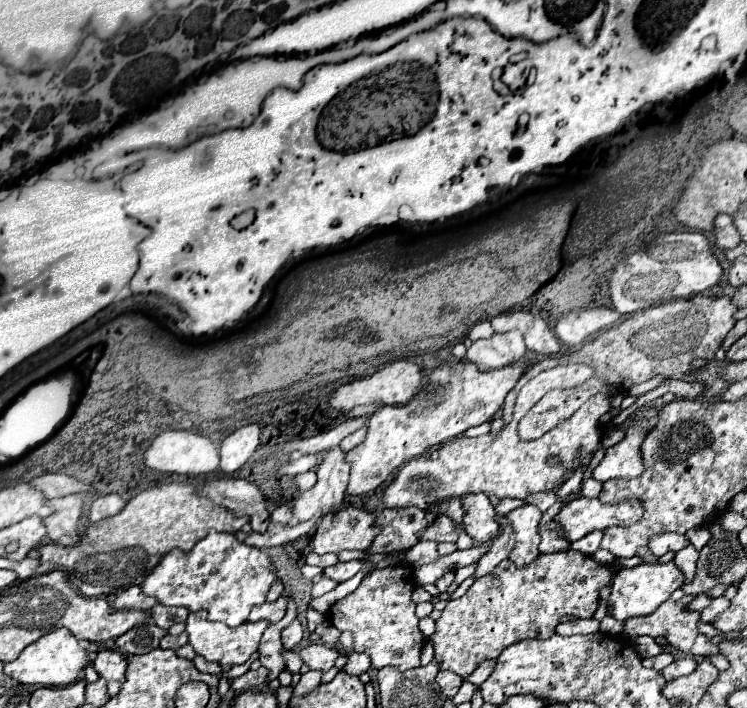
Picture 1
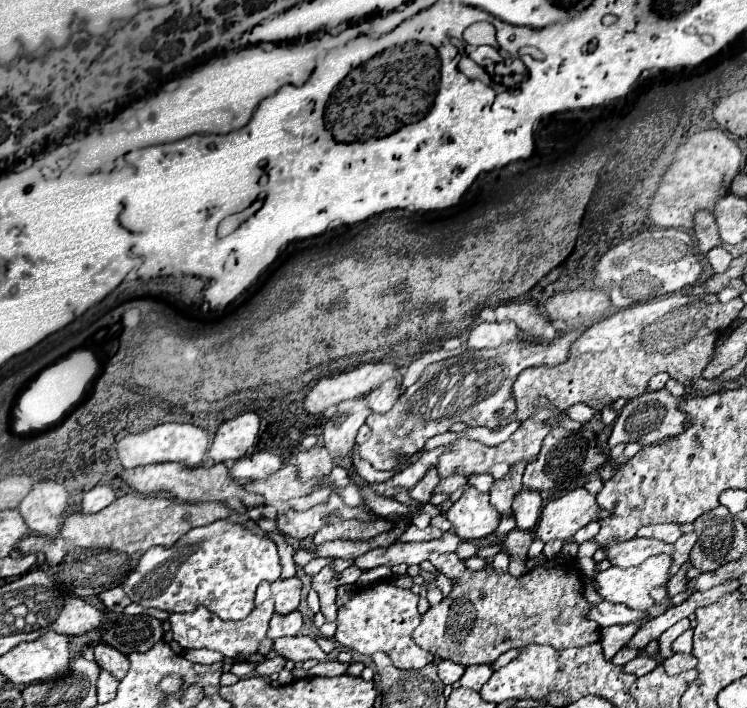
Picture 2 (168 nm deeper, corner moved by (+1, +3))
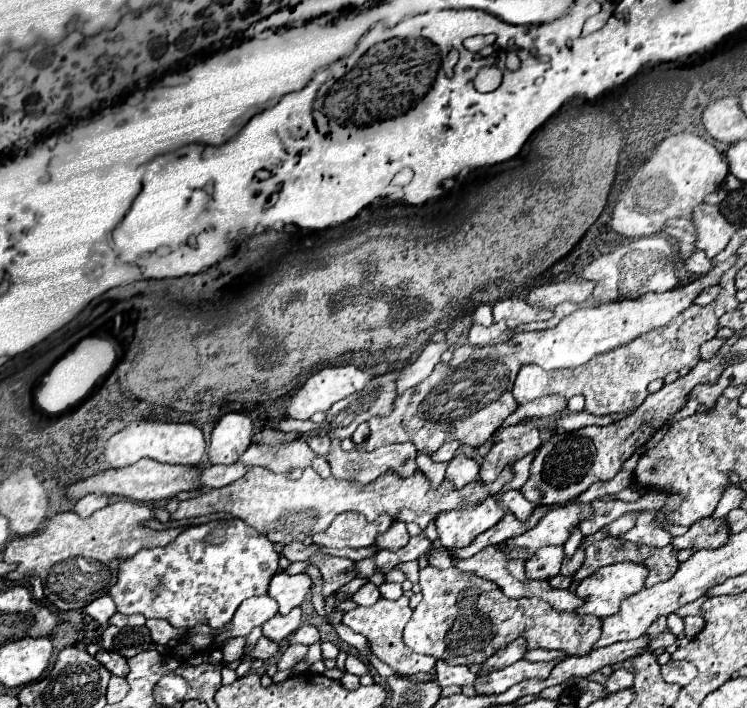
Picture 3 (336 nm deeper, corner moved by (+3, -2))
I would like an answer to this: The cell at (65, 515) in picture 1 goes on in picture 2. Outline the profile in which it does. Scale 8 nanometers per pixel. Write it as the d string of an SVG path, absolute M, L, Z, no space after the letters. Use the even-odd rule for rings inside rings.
M39 480L19 502L17 510L25 518L31 532L53 538L65 518L67 490L53 480Z

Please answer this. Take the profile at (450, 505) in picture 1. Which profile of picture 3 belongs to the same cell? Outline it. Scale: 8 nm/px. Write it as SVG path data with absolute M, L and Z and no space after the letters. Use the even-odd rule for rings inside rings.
M455 455L455 457L449 461L445 479L451 481L451 483L455 485L455 489L463 489L463 487L469 485L477 475L479 475L479 465L477 465L475 459L469 459L469 457L463 457L463 455Z

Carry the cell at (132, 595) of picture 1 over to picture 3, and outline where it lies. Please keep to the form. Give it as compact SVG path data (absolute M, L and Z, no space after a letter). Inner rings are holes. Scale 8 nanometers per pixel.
M103 595L103 597L95 599L95 601L91 601L91 603L85 607L85 611L87 611L87 615L93 617L95 621L107 623L107 621L111 619L111 615L117 613L117 607L115 607L111 595Z

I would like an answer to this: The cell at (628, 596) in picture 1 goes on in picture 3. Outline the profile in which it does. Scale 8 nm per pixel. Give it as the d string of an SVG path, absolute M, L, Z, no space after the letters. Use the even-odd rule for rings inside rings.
M639 563L601 567L599 571L583 579L575 591L585 599L585 605L579 609L579 613L591 613L595 617L615 615L623 599L639 593L645 587L645 579L647 567Z

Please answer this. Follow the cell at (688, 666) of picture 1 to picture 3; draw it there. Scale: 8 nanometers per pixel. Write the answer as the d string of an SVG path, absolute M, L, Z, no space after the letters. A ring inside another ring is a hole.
M671 659L669 663L661 665L661 677L667 683L677 683L677 685L685 687L687 683L691 683L695 679L695 675L697 675L697 667L687 659L681 659L681 661Z

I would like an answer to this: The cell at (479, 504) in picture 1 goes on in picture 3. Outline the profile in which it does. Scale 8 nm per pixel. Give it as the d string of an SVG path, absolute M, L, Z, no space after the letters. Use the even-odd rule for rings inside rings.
M487 497L481 503L439 513L435 525L441 545L447 549L455 549L471 543L475 535L481 535L483 531L491 529L495 523L501 521L501 517L503 511L497 507L495 499Z

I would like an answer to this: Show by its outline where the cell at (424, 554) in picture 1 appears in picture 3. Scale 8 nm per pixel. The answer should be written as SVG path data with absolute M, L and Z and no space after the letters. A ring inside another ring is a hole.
M427 565L419 575L419 585L423 601L405 625L405 645L419 655L431 655L449 665L481 665L517 637L527 641L529 651L557 649L583 657L595 649L601 637L601 621L595 615L567 615L539 599L509 599L493 581L457 567L443 571Z

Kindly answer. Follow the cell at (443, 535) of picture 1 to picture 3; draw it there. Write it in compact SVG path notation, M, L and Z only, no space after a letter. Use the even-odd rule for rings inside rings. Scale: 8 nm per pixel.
M395 521L389 527L389 531L379 535L379 539L375 541L375 545L379 549L389 549L389 551L399 551L407 543L409 543L409 533L405 531L405 523L401 523L401 521Z

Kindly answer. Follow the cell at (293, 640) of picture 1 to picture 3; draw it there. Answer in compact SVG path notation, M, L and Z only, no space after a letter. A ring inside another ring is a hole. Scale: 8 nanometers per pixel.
M293 609L287 615L277 613L275 617L271 617L265 625L263 625L263 635L271 641L281 643L285 637L289 637L291 633L295 633L301 625L301 609Z

